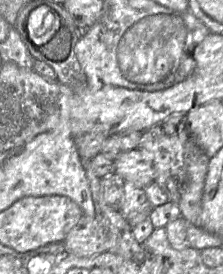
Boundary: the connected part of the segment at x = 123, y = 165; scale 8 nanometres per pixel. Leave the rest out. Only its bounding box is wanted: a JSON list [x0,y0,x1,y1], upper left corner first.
[114,148,155,188]

